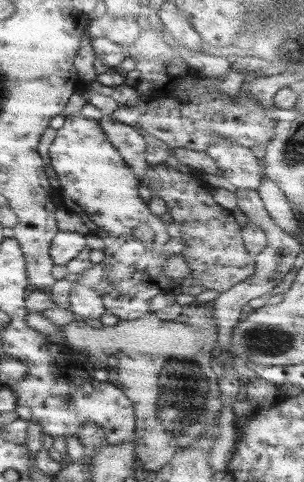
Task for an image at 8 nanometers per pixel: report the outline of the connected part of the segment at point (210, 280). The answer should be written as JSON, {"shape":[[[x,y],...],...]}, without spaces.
{"shape":[[[165,164],[148,165],[140,180],[151,195],[157,195],[167,205],[169,215],[179,223],[181,239],[185,241],[183,259],[190,273],[183,279],[171,280],[171,293],[187,293],[190,285],[201,285],[203,291],[227,291],[255,270],[254,258],[245,251],[242,244],[240,226],[235,222],[230,210],[223,209],[213,202],[207,186],[201,181],[182,174]]]}

